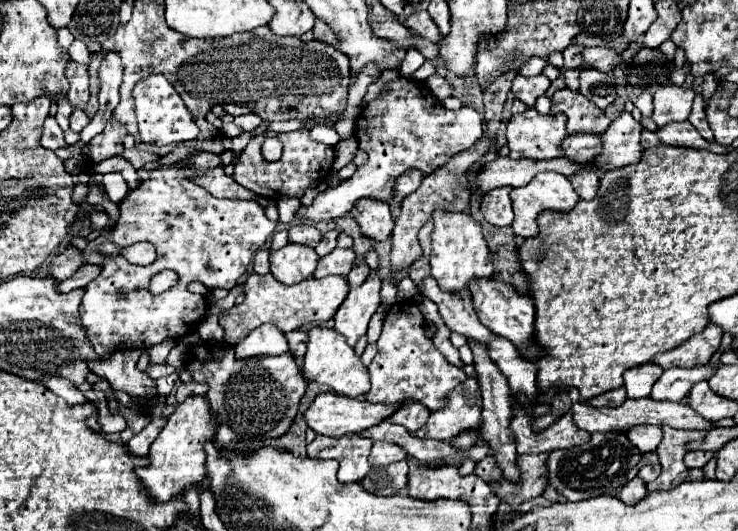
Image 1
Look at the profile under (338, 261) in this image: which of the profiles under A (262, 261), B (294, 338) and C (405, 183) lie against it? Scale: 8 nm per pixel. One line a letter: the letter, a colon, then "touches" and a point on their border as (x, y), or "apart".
A: apart
B: apart
C: apart

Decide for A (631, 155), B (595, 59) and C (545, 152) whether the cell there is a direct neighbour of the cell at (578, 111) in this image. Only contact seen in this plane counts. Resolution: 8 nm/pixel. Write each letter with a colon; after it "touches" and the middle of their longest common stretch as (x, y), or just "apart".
A: touches (607, 128)
B: apart
C: touches (565, 119)

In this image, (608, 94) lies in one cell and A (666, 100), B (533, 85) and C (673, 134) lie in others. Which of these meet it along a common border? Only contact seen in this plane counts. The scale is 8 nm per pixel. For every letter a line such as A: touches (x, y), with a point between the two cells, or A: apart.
A: apart
B: apart
C: apart

